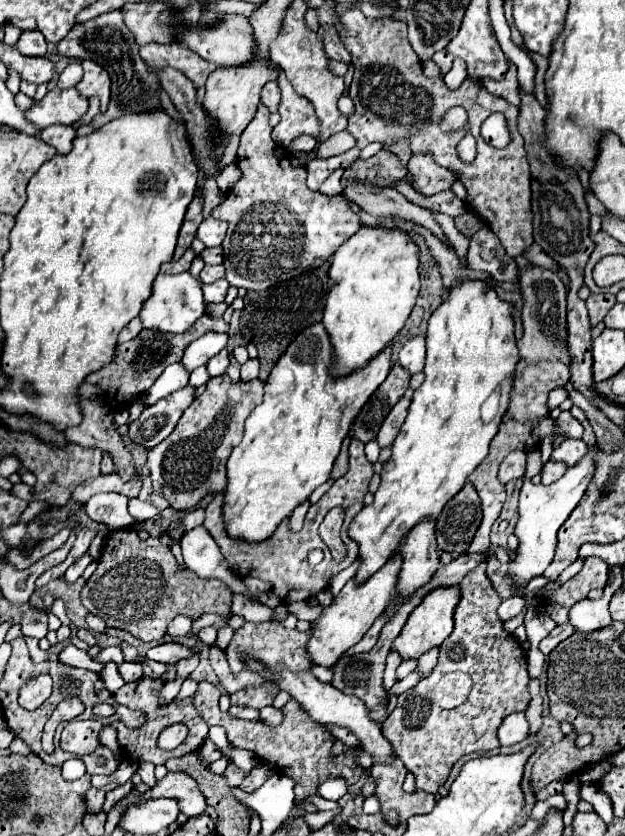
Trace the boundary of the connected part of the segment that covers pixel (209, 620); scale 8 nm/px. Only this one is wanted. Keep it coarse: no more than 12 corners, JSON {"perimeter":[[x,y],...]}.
{"perimeter":[[207,614],[193,624],[193,634],[203,626],[225,626],[225,618]]}

